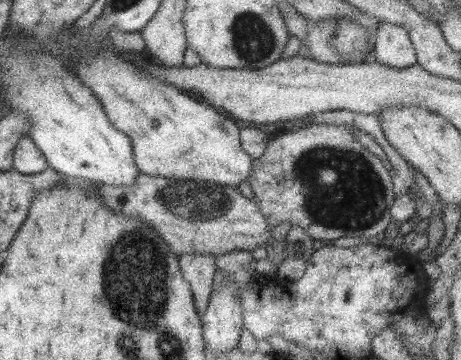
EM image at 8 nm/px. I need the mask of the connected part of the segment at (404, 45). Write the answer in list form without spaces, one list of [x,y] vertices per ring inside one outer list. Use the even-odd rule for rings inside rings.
[[[380,22],[380,29],[373,36],[373,59],[385,66],[395,68],[407,68],[418,63],[416,50],[411,42],[409,32],[403,29],[400,25],[395,25],[389,22]]]

